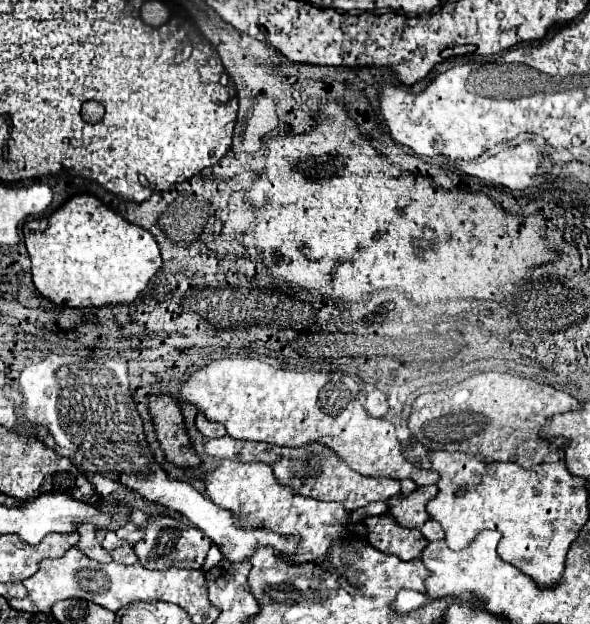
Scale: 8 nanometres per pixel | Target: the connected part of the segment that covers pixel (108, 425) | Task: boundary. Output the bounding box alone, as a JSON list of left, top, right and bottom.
[18,354,296,562]

